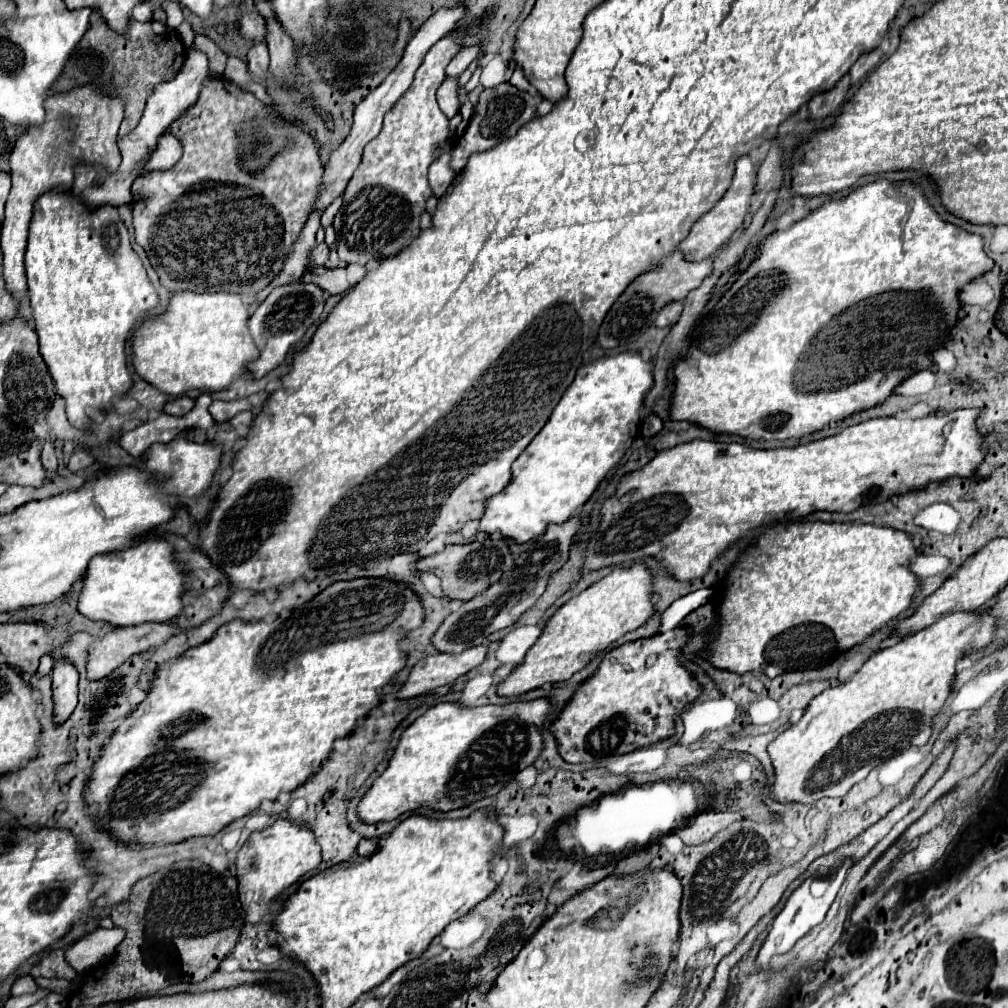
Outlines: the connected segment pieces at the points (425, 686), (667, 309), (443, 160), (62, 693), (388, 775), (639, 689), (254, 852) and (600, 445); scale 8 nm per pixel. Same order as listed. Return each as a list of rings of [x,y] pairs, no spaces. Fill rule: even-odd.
[[[472,646],[460,654],[436,654],[420,660],[410,670],[408,680],[396,692],[396,698],[408,700],[426,692],[432,692],[440,686],[452,684],[456,678],[464,676],[472,668],[476,668],[486,658],[488,646]]]
[[[672,302],[672,306],[664,306],[664,310],[660,310],[660,314],[656,318],[656,326],[664,328],[664,326],[676,324],[680,314],[682,314],[682,302]]]
[[[442,154],[428,168],[430,190],[434,192],[436,198],[440,198],[448,190],[448,186],[454,182],[454,178],[456,178],[456,172],[450,168],[450,154]]]
[[[66,660],[54,664],[52,700],[54,700],[54,722],[60,726],[70,718],[78,702],[78,672]]]
[[[546,698],[532,702],[510,702],[504,706],[476,706],[464,708],[460,704],[436,704],[422,716],[418,716],[400,736],[392,758],[386,770],[374,780],[370,790],[362,796],[358,804],[358,818],[364,824],[378,824],[396,820],[400,814],[410,810],[432,810],[432,812],[450,812],[456,808],[470,806],[472,802],[494,796],[500,788],[516,778],[520,770],[530,766],[542,750],[540,728],[550,710],[550,702]]]
[[[674,628],[670,632],[654,634],[650,638],[622,644],[610,650],[602,658],[598,670],[584,680],[584,684],[574,692],[570,702],[562,708],[550,726],[550,732],[556,736],[560,756],[572,764],[594,766],[610,756],[622,756],[668,738],[674,732],[674,718],[700,696],[698,682],[678,662],[680,648],[684,646],[686,638],[688,632],[684,628]]]
[[[278,818],[272,826],[250,834],[236,856],[236,880],[238,880],[238,896],[242,908],[246,912],[246,920],[250,924],[260,922],[270,904],[290,886],[294,886],[302,876],[316,870],[322,862],[320,846],[314,838],[310,826],[294,826],[286,818]]]
[[[622,352],[580,366],[574,382],[556,404],[540,434],[536,434],[536,438],[528,444],[528,450],[524,450],[524,454],[520,454],[512,464],[512,478],[508,486],[500,494],[494,494],[490,500],[486,500],[486,510],[480,518],[480,530],[486,534],[498,532],[504,538],[512,538],[518,544],[524,544],[542,536],[548,524],[566,522],[576,508],[584,506],[602,478],[614,468],[614,464],[624,456],[638,436],[642,400],[650,388],[650,362],[644,362],[638,352]]]

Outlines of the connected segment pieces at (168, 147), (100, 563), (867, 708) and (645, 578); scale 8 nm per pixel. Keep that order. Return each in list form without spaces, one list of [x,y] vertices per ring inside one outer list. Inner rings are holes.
[[[164,134],[158,142],[158,148],[152,152],[152,158],[148,160],[148,166],[142,166],[142,172],[152,172],[152,170],[166,170],[172,168],[182,156],[182,146],[172,134]]]
[[[144,540],[128,550],[98,554],[84,574],[78,612],[90,620],[102,620],[118,628],[172,620],[182,610],[184,588],[184,572],[172,556],[172,546],[164,540]]]
[[[956,612],[956,614],[948,614],[948,616],[940,618],[940,620],[936,620],[932,626],[928,626],[928,628],[924,628],[924,630],[912,634],[912,636],[902,638],[898,644],[894,644],[894,646],[890,646],[890,648],[884,648],[884,650],[872,654],[872,656],[864,662],[864,666],[862,666],[848,682],[838,684],[838,686],[834,686],[834,688],[826,688],[822,694],[818,694],[818,696],[808,704],[804,716],[802,716],[796,724],[792,724],[792,726],[790,726],[788,730],[784,730],[776,740],[772,740],[772,742],[768,744],[768,754],[770,754],[772,766],[774,766],[774,782],[772,782],[770,792],[768,792],[770,798],[776,800],[776,802],[780,802],[780,804],[792,804],[792,802],[814,804],[816,800],[820,800],[820,798],[824,798],[824,796],[832,796],[832,798],[834,798],[834,796],[844,796],[856,782],[864,780],[864,778],[868,776],[868,772],[870,772],[872,768],[876,768],[878,764],[882,764],[884,760],[892,758],[894,754],[898,754],[898,752],[902,752],[902,750],[906,750],[906,748],[910,748],[910,746],[922,746],[922,744],[926,744],[928,738],[930,738],[930,734],[932,734],[932,718],[942,710],[942,706],[944,706],[944,702],[946,702],[946,698],[948,698],[948,694],[950,694],[950,690],[952,690],[952,680],[954,680],[954,674],[956,674],[956,668],[954,668],[954,666],[956,666],[958,658],[962,658],[964,654],[968,654],[968,652],[972,652],[972,650],[980,650],[980,648],[988,646],[988,644],[992,642],[994,630],[996,630],[996,620],[994,620],[988,612],[982,612],[982,614],[978,614],[978,612],[966,612],[966,614]]]
[[[634,564],[632,568],[612,570],[602,580],[598,580],[578,596],[570,598],[548,618],[538,642],[526,652],[522,664],[516,666],[498,684],[496,694],[510,698],[540,688],[544,686],[544,682],[568,680],[606,646],[616,642],[620,636],[640,628],[654,614],[654,606],[650,602],[650,586],[652,580],[648,568],[644,564]]]

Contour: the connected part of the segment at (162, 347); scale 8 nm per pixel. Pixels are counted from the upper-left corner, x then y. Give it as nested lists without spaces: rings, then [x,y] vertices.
[[[174,292],[168,308],[154,318],[146,318],[132,334],[132,366],[136,374],[160,392],[172,396],[194,388],[226,388],[246,370],[246,362],[258,356],[246,326],[250,318],[248,308],[248,302],[240,294]]]

